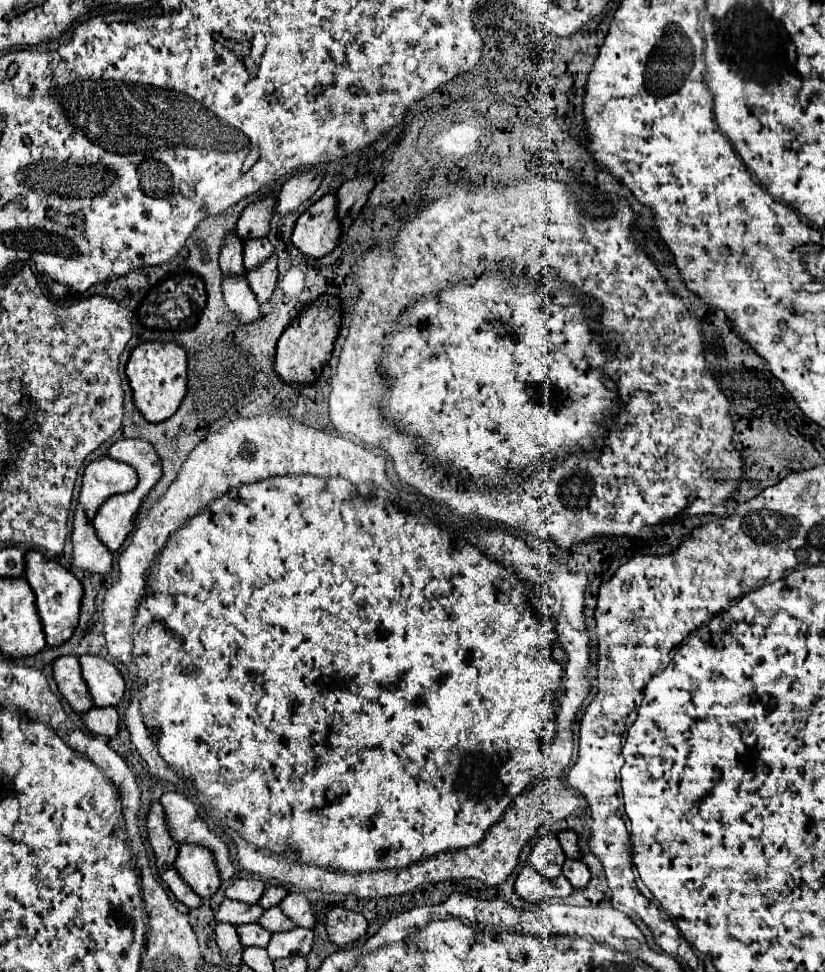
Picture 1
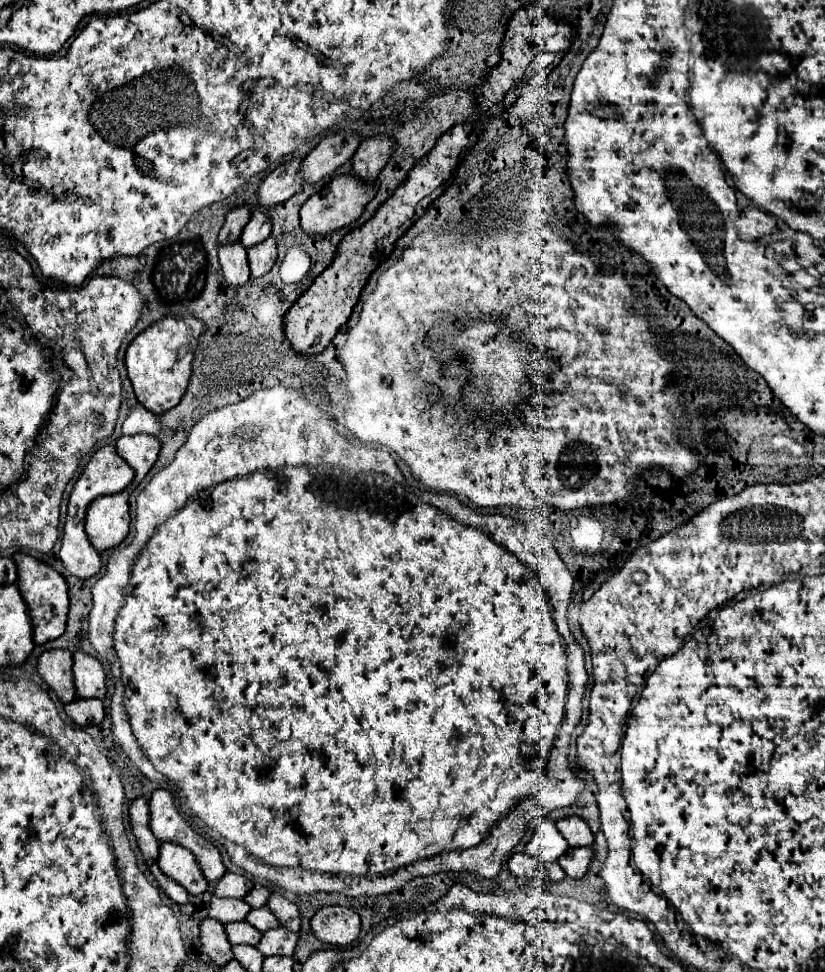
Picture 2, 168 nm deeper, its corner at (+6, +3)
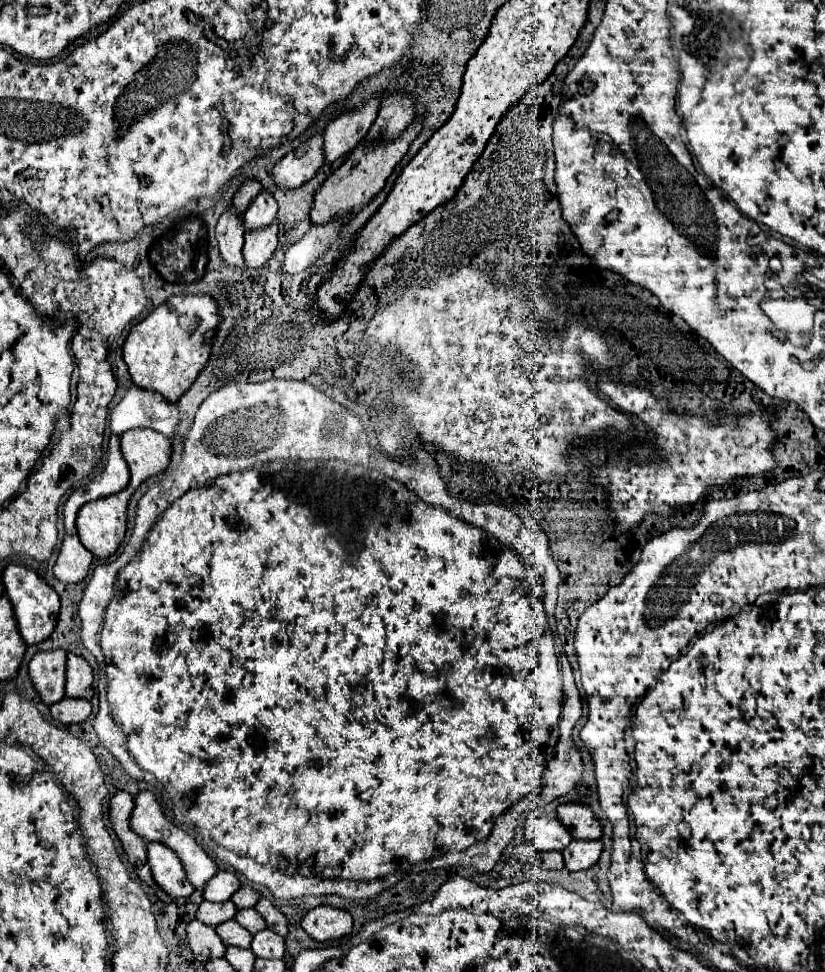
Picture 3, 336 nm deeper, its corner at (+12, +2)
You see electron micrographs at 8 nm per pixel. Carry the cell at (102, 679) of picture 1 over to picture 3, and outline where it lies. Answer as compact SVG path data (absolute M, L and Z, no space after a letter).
M68 653L66 661L66 697L92 699L92 667L80 655Z

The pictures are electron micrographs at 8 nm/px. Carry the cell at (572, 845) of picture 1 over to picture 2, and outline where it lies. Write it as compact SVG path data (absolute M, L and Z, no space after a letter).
M566 816L556 822L560 834L568 840L570 846L590 846L594 842L594 834L590 826L578 816Z

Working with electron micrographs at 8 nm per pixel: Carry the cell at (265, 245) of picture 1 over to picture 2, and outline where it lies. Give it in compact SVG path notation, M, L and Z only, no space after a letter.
M254 210L250 222L244 226L244 232L242 232L242 238L240 238L242 244L244 244L246 248L250 248L250 246L254 246L254 244L266 240L266 238L270 236L270 232L272 232L270 226L272 226L272 224L270 224L268 216L266 216L262 210Z

